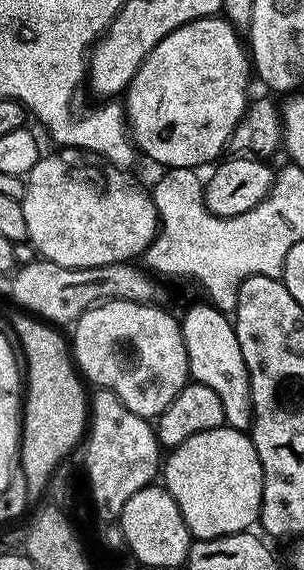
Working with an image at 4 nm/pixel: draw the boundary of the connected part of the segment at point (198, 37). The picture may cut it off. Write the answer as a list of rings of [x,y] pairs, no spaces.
[[[225,17],[191,21],[187,25],[175,29],[167,37],[163,37],[163,41],[159,41],[159,45],[155,45],[155,49],[151,49],[151,53],[145,58],[143,65],[135,73],[135,77],[129,83],[123,95],[123,110],[127,120],[127,127],[131,132],[131,138],[136,150],[138,152],[142,151],[147,158],[154,159],[157,163],[162,163],[160,166],[165,169],[171,167],[200,169],[204,163],[210,162],[209,164],[212,164],[214,161],[220,160],[223,152],[228,148],[229,138],[233,135],[233,130],[239,125],[239,121],[245,115],[245,108],[247,106],[245,90],[249,87],[249,75],[251,79],[251,59],[247,54],[246,44],[243,42],[242,36],[241,39],[237,36],[236,29],[225,20]]]

